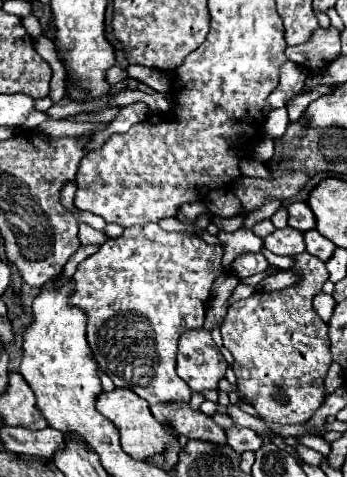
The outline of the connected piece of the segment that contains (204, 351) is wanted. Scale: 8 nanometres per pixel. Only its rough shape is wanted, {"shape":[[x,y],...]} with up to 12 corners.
{"shape":[[207,330],[179,338],[177,374],[217,390],[227,362]]}

